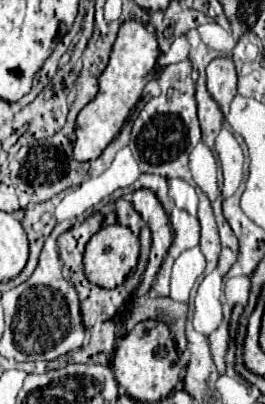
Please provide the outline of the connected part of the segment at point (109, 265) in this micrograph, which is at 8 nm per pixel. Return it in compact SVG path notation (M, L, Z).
M112 224L112 226L102 226L86 244L84 252L84 274L86 278L100 286L100 288L116 288L126 280L130 272L134 272L136 262L138 262L138 252L140 252L140 242L132 234L130 228Z

